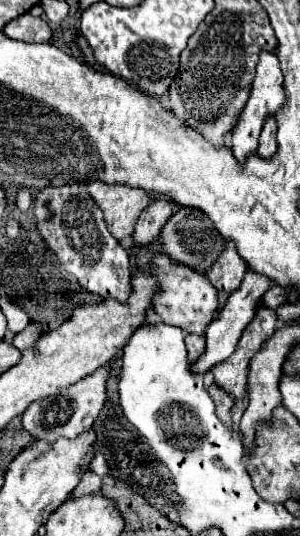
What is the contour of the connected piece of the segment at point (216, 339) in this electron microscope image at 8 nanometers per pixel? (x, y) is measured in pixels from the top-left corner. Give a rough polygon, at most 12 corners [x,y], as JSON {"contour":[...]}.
{"contour":[[245,271],[205,337],[207,349],[193,363],[203,373],[225,361],[241,331],[253,321],[271,283]]}

